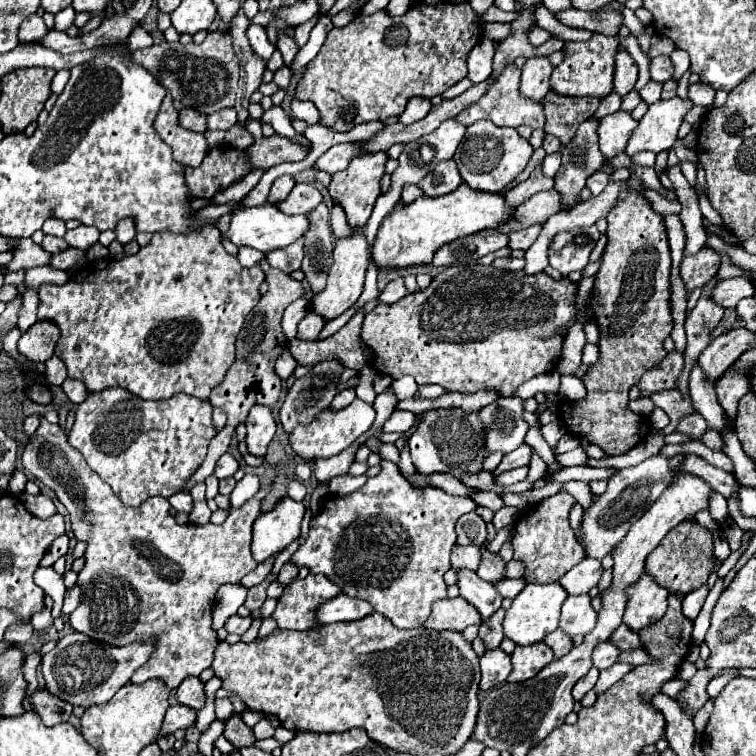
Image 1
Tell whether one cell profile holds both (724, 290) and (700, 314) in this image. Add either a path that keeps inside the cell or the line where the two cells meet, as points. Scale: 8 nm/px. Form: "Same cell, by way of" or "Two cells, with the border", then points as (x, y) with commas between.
Two cells, with the border (717, 281), (716, 285), (714, 286), (714, 289), (712, 290), (712, 293), (710, 294), (710, 298), (718, 306), (721, 306), (725, 309)

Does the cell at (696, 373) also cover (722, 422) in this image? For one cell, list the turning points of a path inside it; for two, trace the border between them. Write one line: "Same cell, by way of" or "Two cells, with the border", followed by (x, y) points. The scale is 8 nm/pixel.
Same cell, by way of (704, 399)

